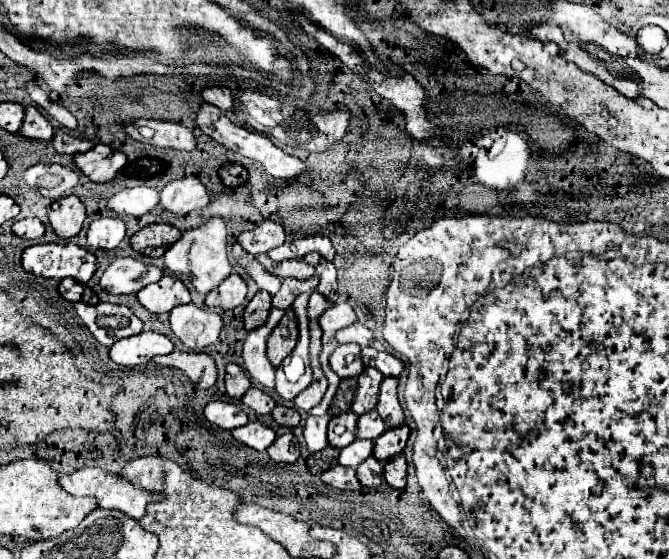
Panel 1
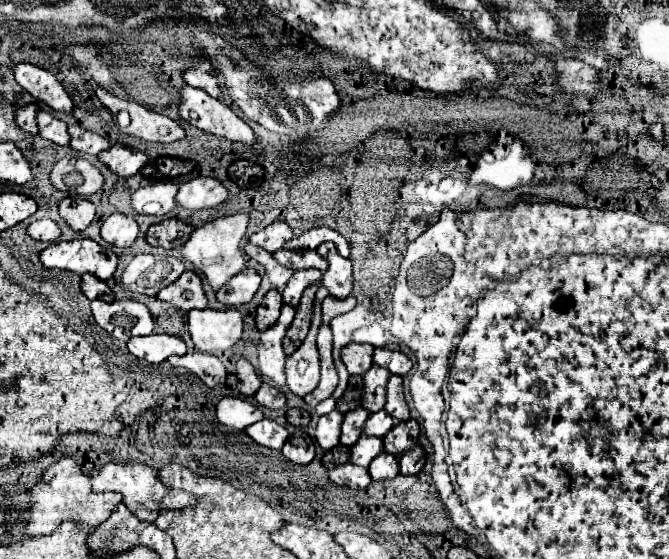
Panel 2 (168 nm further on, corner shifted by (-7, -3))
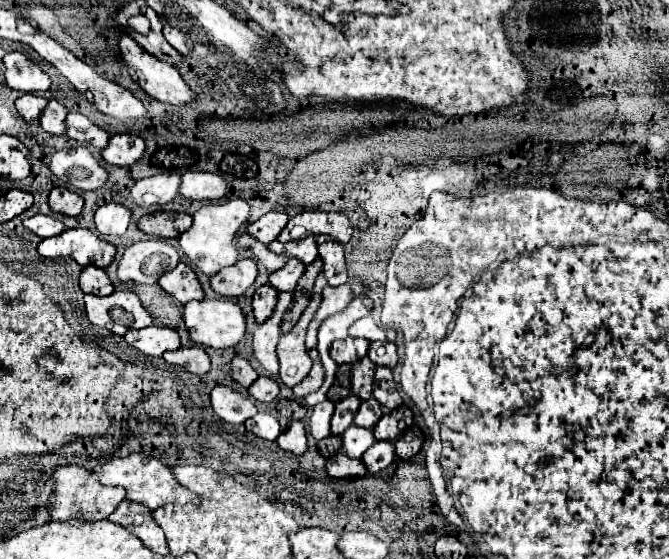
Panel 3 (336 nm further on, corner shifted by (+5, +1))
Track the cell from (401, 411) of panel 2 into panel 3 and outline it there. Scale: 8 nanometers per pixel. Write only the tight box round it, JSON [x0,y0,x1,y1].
[372,366,402,408]

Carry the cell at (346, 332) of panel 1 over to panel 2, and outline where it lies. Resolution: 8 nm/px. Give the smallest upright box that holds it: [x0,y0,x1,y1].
[352,324,390,346]

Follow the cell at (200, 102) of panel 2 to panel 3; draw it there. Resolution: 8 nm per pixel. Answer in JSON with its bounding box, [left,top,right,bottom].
[118,32,196,106]

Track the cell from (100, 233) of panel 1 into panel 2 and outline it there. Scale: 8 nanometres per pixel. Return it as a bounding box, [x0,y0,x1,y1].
[100,214,138,248]

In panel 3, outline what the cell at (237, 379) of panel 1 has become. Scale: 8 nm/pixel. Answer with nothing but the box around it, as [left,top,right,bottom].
[232,356,258,388]

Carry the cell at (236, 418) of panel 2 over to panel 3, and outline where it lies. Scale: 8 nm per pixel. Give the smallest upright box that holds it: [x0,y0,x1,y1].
[212,386,258,424]

